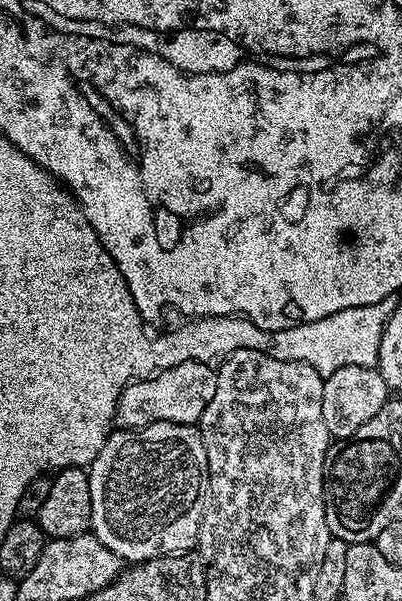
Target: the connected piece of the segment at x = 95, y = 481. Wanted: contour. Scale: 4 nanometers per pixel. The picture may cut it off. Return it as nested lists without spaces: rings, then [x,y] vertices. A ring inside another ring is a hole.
[[[156,421],[142,429],[118,428],[110,432],[103,451],[88,466],[91,487],[91,532],[125,563],[140,563],[156,557],[190,552],[197,544],[205,514],[209,468],[200,432],[191,425]]]

